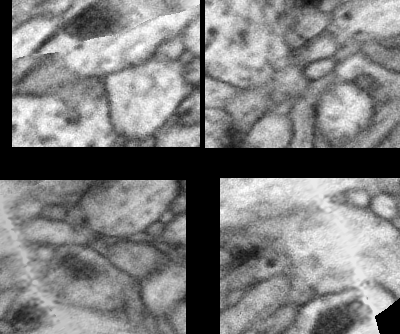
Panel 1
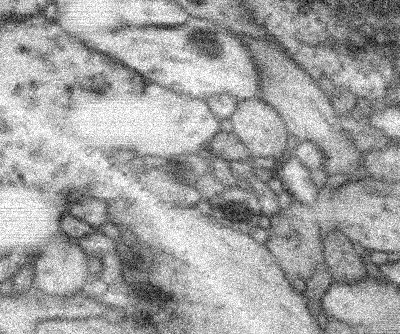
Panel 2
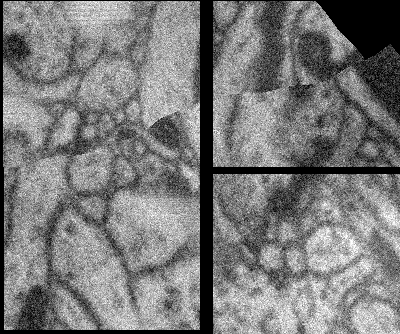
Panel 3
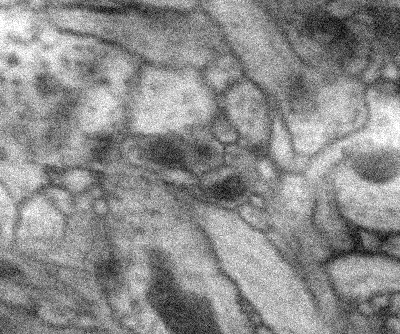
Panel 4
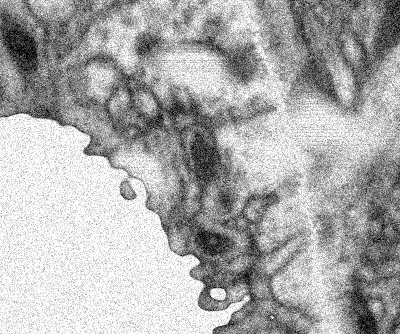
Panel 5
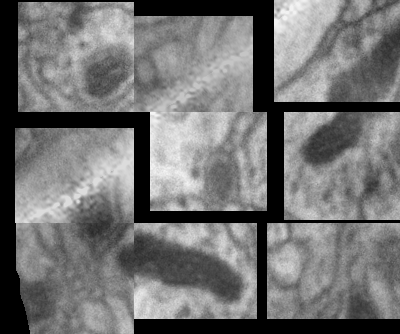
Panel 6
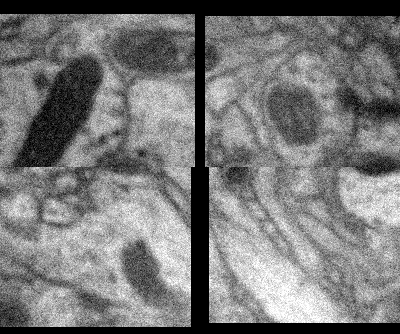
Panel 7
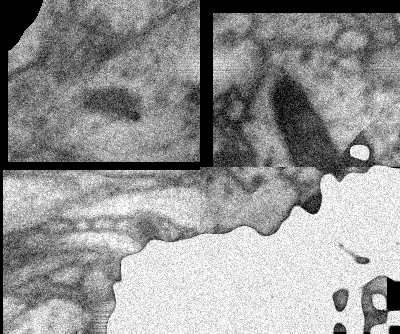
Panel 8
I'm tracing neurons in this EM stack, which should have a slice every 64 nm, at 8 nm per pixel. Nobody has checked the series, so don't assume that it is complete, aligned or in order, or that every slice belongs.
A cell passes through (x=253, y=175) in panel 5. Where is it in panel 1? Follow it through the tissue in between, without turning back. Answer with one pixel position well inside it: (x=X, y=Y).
(x=143, y=97)

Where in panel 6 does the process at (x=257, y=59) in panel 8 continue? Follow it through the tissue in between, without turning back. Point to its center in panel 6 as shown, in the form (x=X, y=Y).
(x=284, y=261)

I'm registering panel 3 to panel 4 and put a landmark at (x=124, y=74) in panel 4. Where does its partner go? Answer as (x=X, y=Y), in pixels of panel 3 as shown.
(x=148, y=278)

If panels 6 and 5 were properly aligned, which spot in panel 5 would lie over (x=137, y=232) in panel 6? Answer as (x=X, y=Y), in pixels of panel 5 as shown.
(x=249, y=84)

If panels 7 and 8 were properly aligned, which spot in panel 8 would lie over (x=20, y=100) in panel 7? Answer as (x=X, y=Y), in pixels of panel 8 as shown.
(x=348, y=123)

